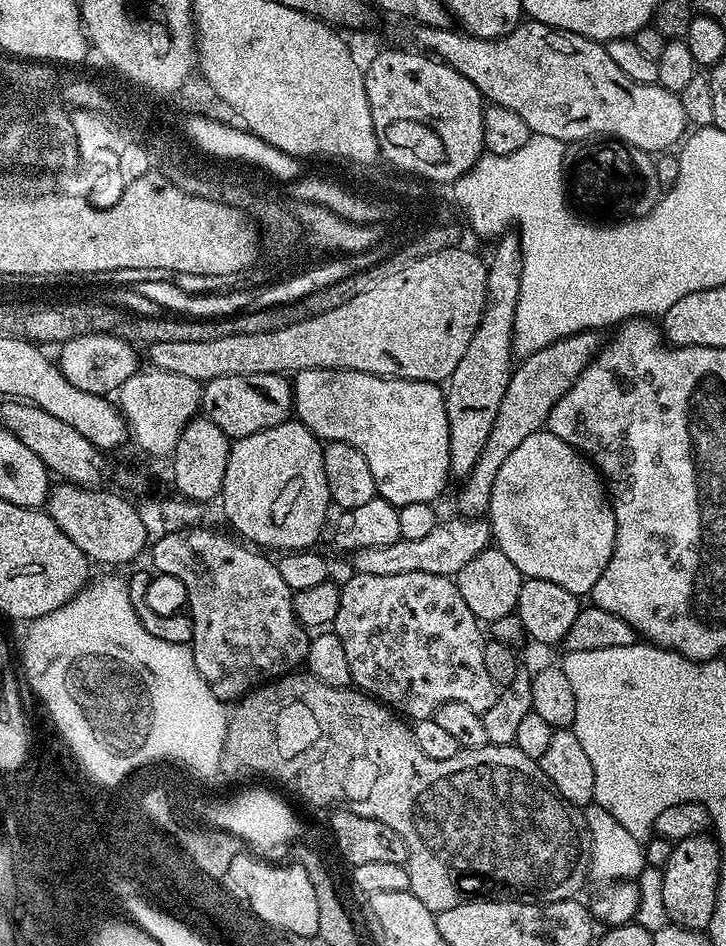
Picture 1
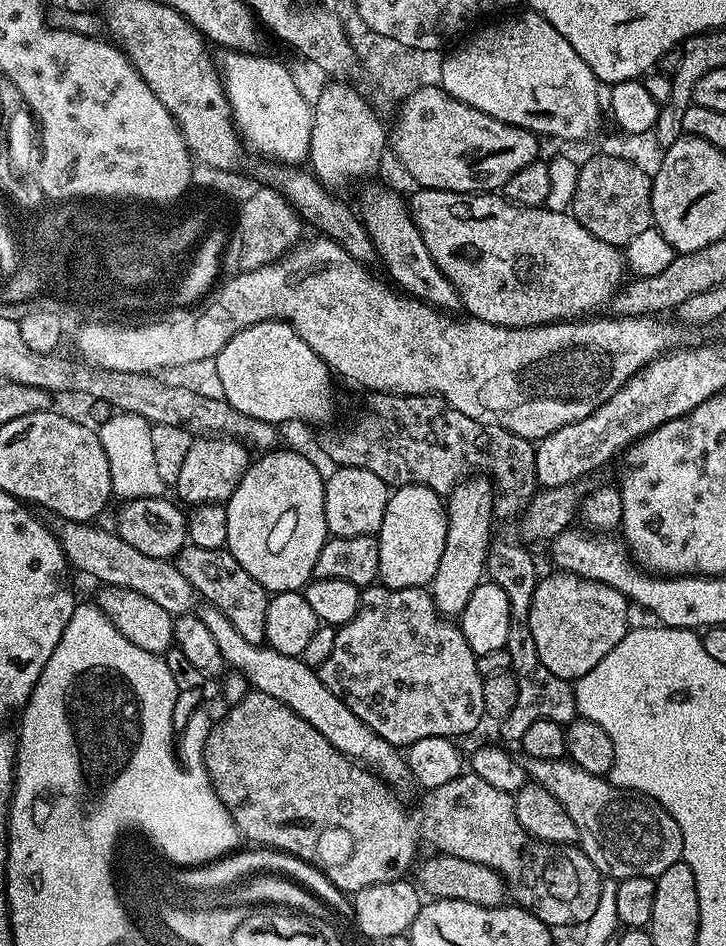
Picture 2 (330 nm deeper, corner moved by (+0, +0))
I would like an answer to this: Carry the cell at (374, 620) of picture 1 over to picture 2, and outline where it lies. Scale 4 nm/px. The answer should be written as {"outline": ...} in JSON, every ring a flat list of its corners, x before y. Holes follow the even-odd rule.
{"outline":[[368,586,360,593,360,605,354,614,354,618,350,618,350,622,341,624,336,628,334,650,330,650,330,658,326,658,326,662,320,664,318,671,320,681,324,683,326,690,330,690,330,694,342,698,342,702,346,702,346,706,350,706,350,710,354,710,354,714,358,718,362,718,362,722,366,722,366,726,370,726,370,730,374,730,374,734,386,738,386,742,391,744,407,746,418,742,418,738,430,738,431,736,461,738,460,736,468,736,479,726,480,720,485,719,484,703,482,702,484,677,478,674,476,657,470,650,460,627,451,619,441,616,439,610,434,606,431,591,424,588]]}

